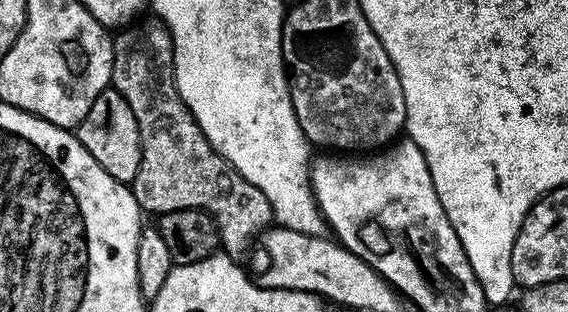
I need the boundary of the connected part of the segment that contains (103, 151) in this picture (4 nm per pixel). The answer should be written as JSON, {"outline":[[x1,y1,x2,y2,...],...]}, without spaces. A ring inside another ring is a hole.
{"outline":[[112,87,101,92,99,99,91,103,91,111,83,115,83,119,77,125,75,136,79,143,117,181,132,183,139,171,141,162,141,136,139,135,139,123,135,123,135,115,131,107,127,107,127,99,119,95,119,91]]}

